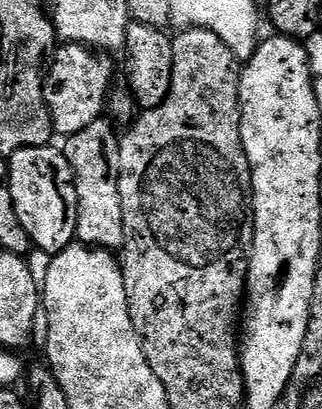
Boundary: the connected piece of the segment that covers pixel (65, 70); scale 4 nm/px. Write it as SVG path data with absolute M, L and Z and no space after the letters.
M79 42L60 44L44 74L44 99L57 135L71 136L101 121L110 98L112 62L107 53L97 52Z

